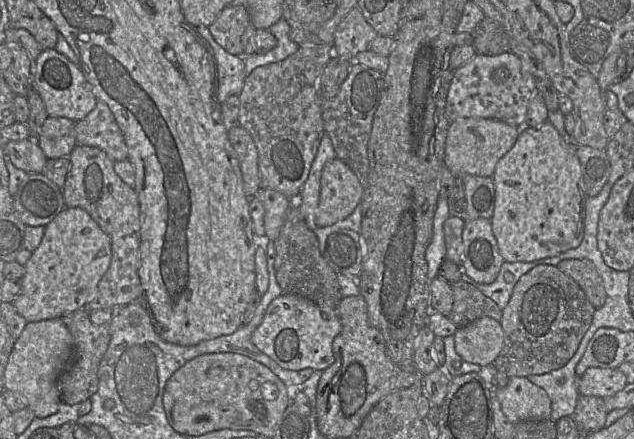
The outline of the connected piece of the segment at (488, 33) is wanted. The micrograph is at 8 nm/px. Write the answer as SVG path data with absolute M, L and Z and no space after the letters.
M484 17L472 30L473 47L477 54L496 56L510 51L509 38L497 21Z

